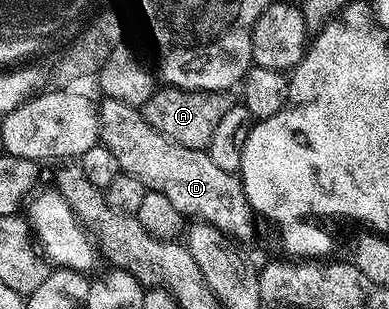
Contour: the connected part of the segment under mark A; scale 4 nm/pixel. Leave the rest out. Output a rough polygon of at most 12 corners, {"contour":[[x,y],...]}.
{"contour":[[157,87],[145,121],[183,147],[208,150],[235,103],[219,89]]}

